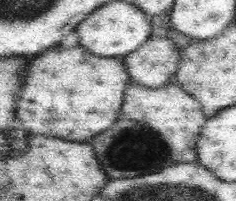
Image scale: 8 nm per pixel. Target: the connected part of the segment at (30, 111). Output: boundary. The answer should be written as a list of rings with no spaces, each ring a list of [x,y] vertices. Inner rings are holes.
[[[82,46],[50,48],[28,64],[16,116],[32,134],[46,134],[62,140],[96,136],[116,122],[128,78],[130,75],[121,58],[101,57]]]

